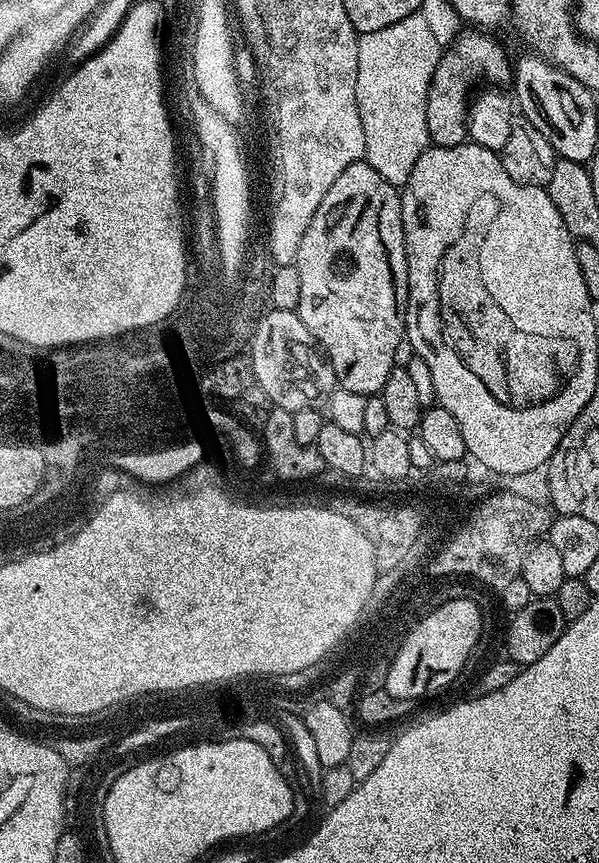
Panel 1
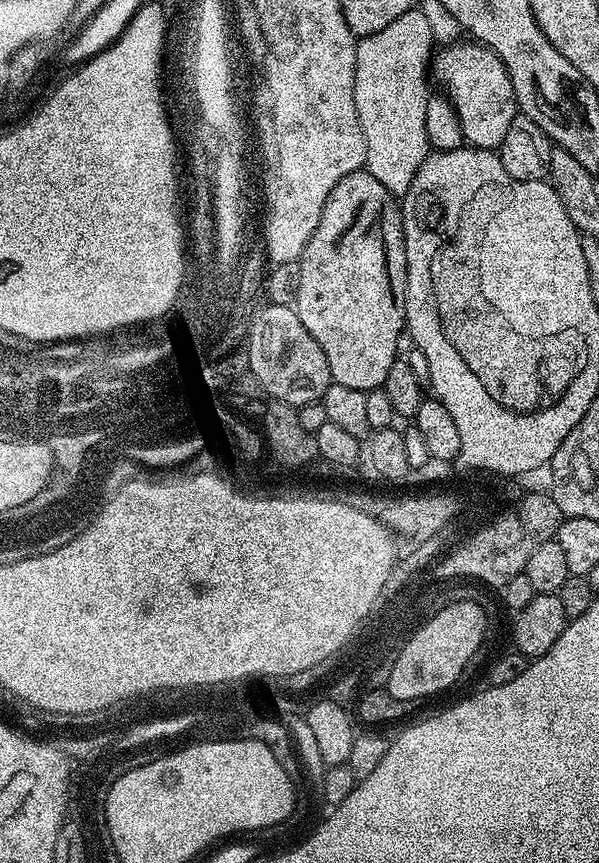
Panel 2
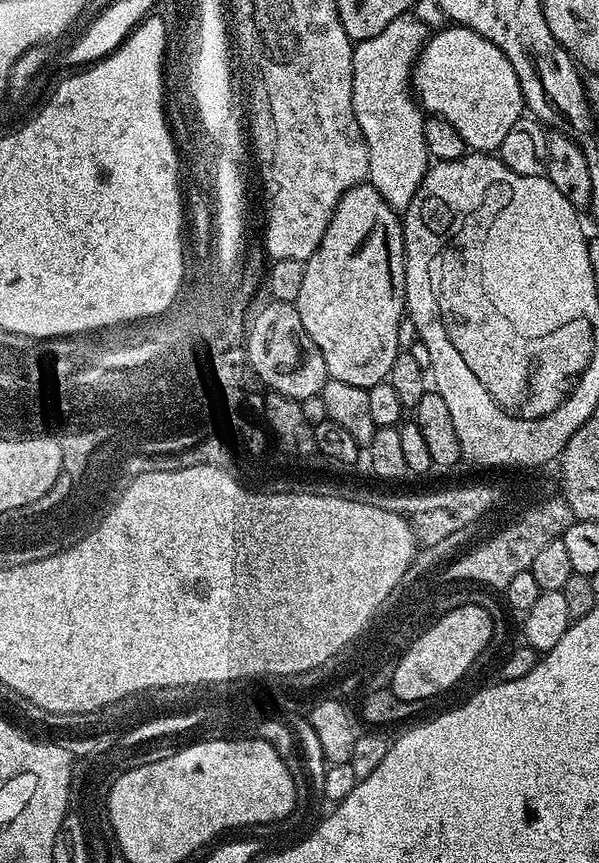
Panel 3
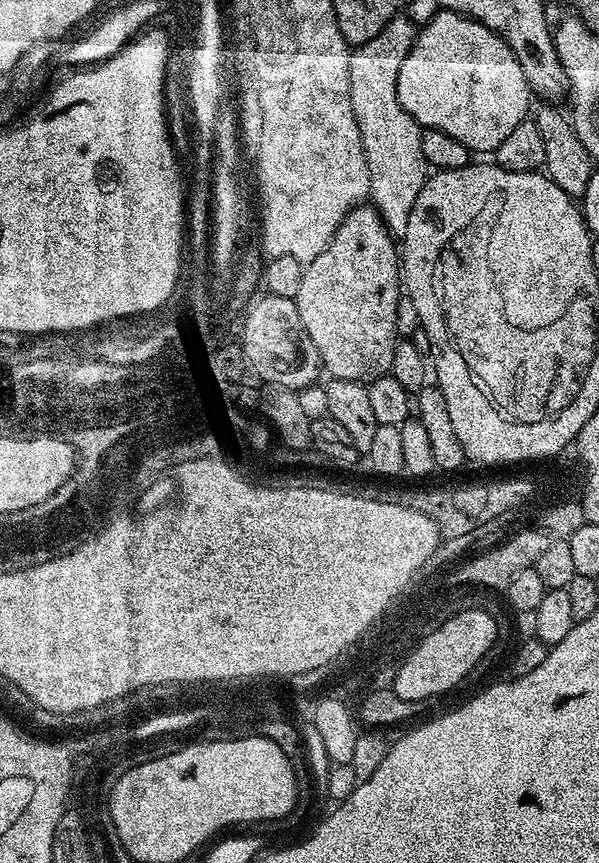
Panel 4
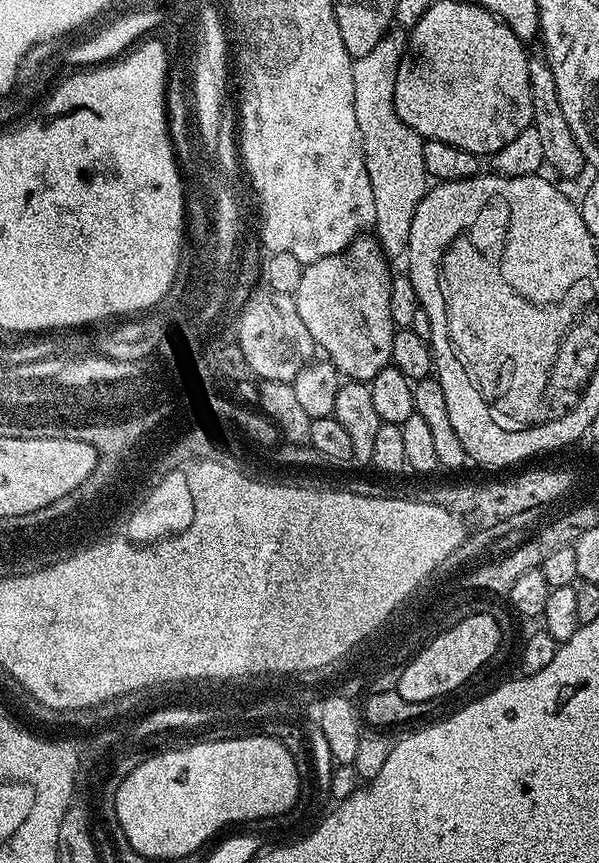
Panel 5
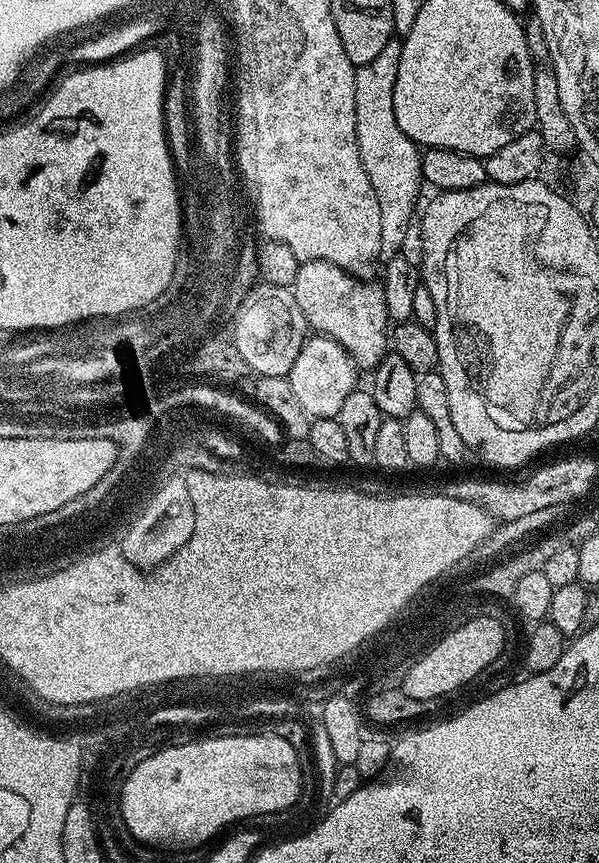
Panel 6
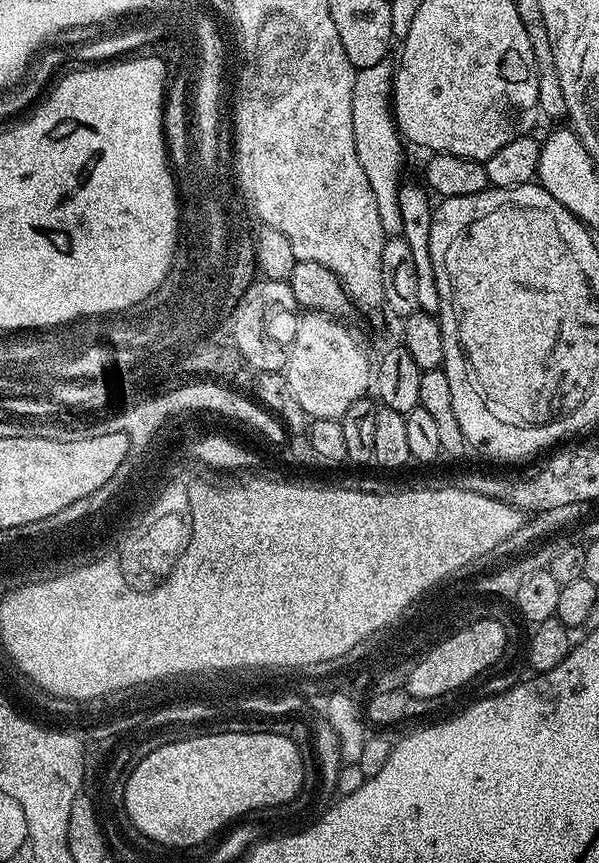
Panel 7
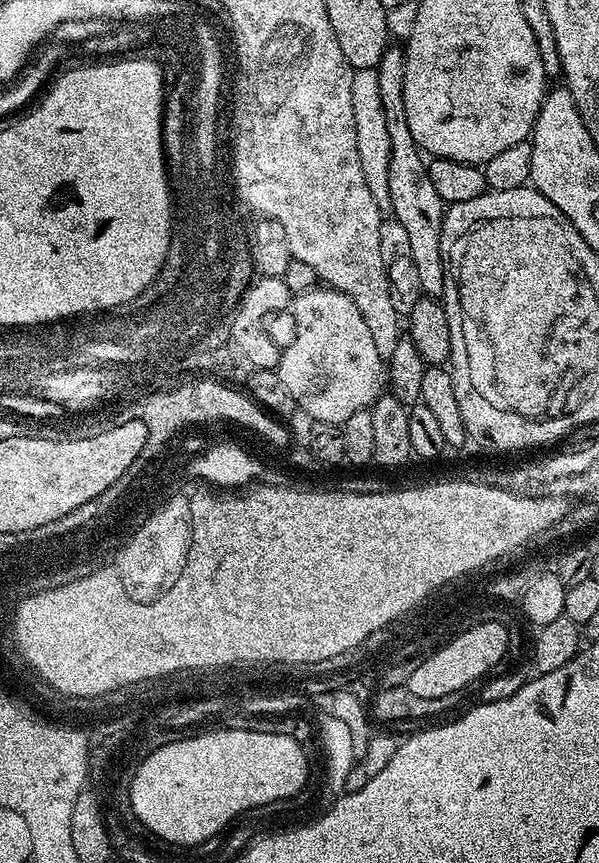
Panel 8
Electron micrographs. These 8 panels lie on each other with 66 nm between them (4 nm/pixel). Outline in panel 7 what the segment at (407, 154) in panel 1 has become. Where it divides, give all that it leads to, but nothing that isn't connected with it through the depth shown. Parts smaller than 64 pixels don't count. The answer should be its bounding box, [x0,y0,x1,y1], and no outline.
[350,59,405,237]

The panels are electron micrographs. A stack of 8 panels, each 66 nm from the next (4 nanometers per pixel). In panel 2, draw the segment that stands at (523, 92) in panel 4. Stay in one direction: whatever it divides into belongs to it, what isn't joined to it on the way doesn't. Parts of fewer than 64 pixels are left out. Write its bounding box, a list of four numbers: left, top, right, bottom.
[434,42,518,149]

